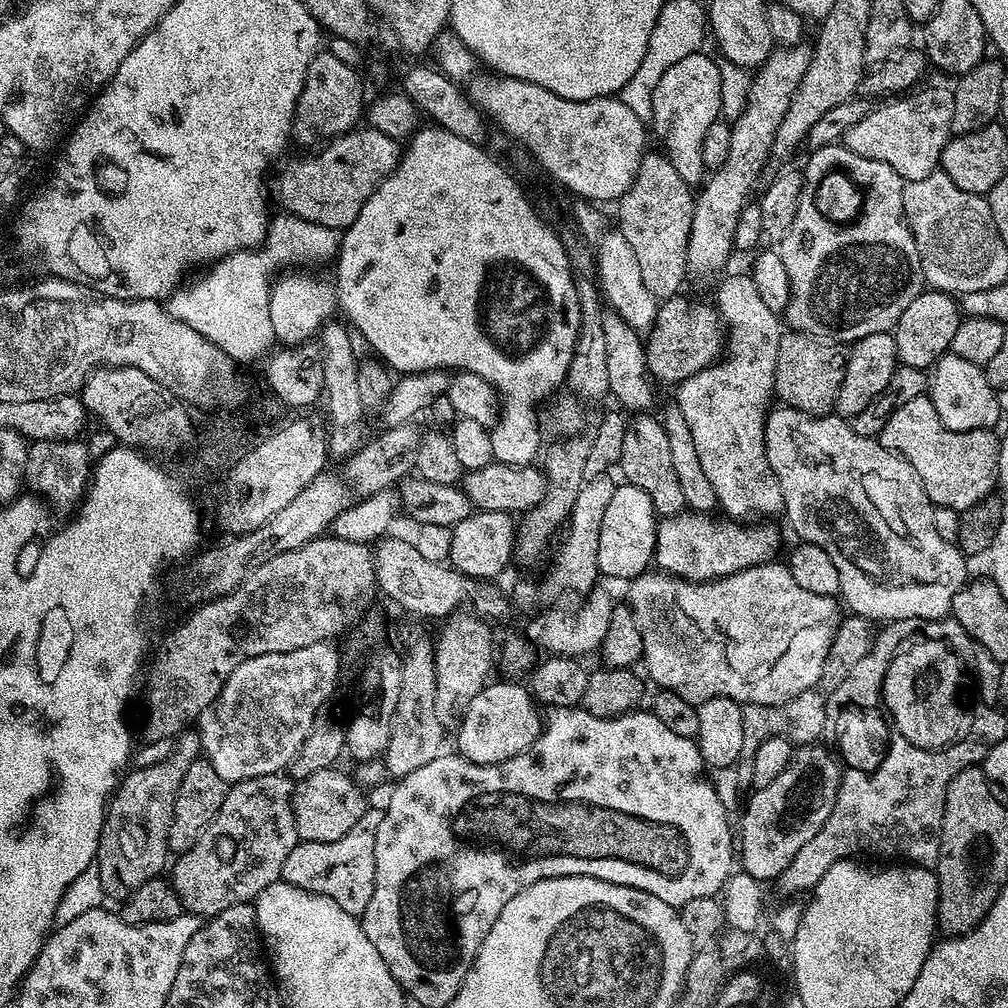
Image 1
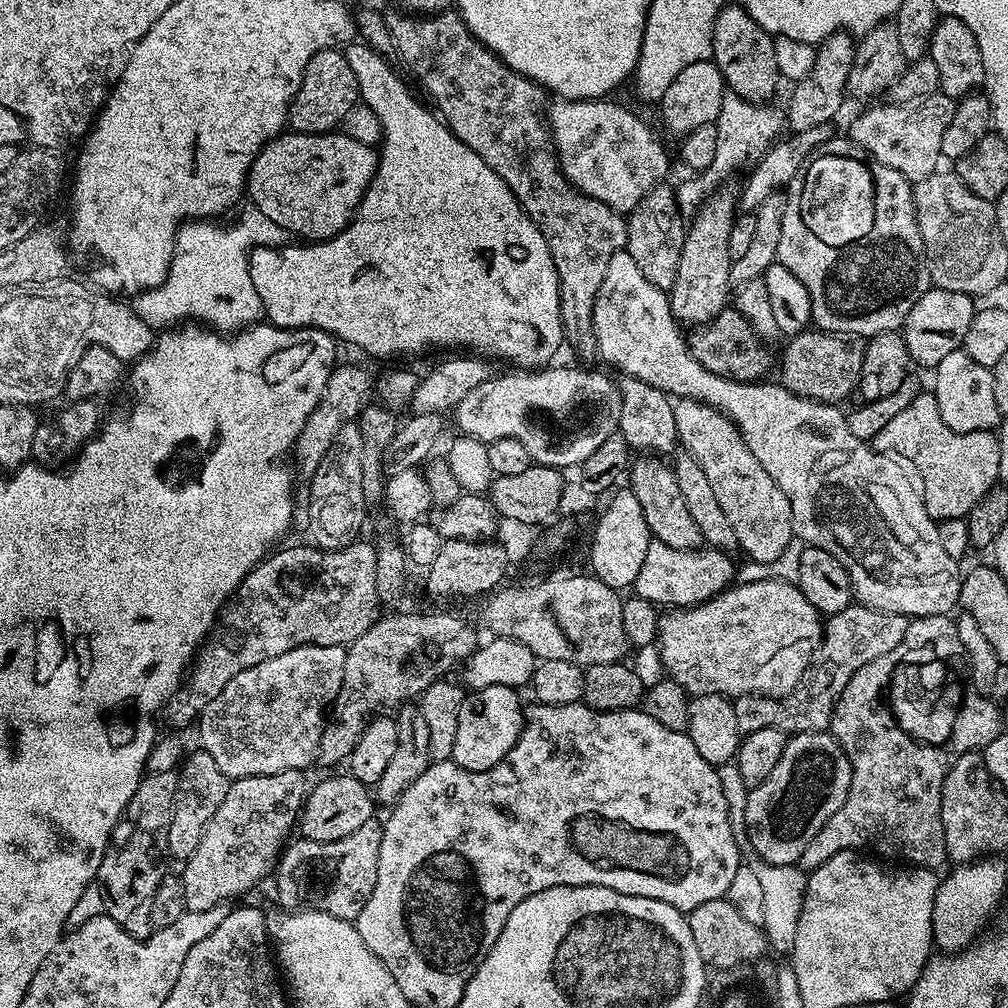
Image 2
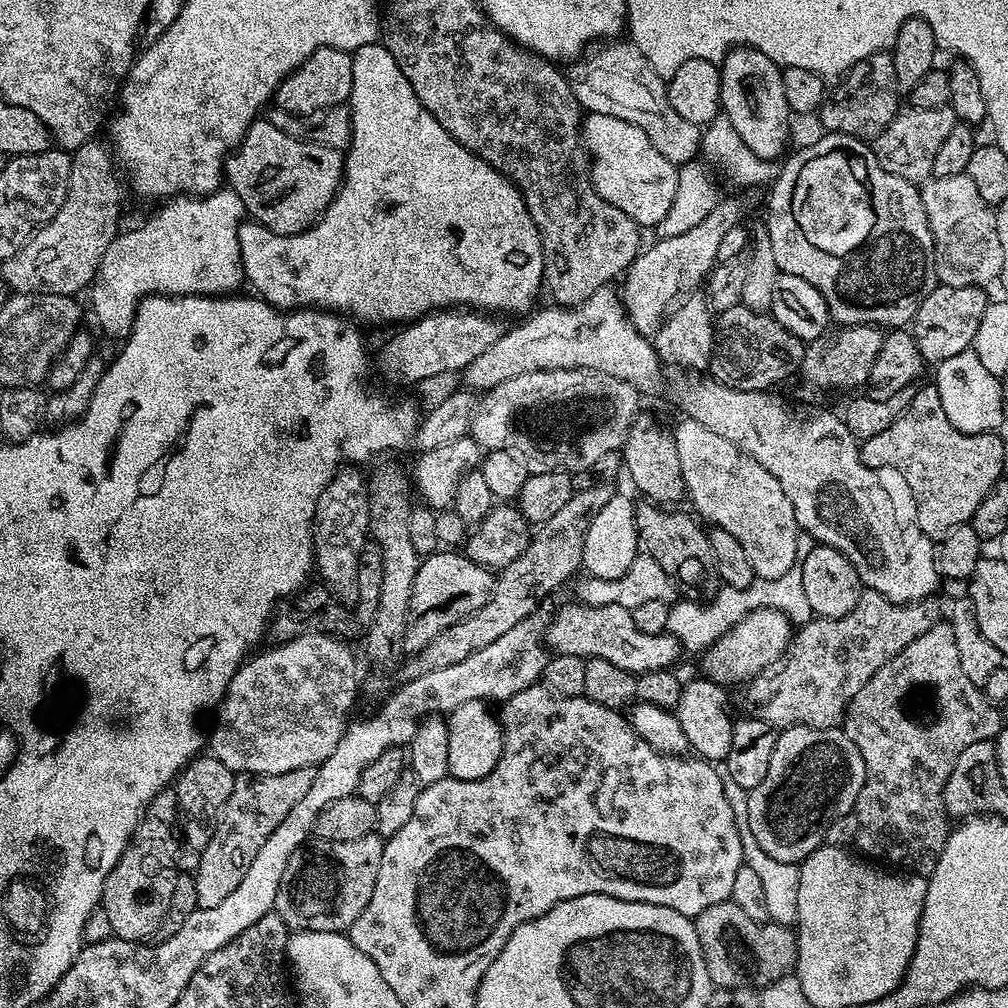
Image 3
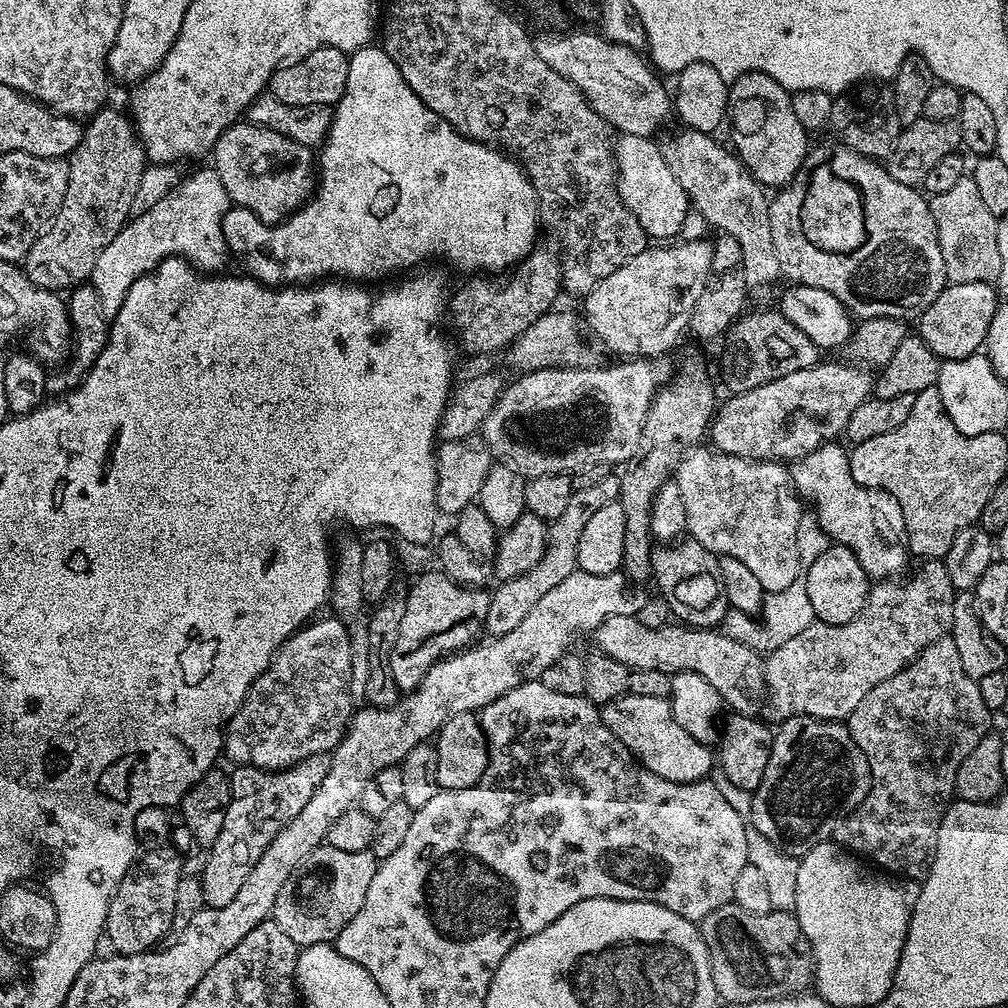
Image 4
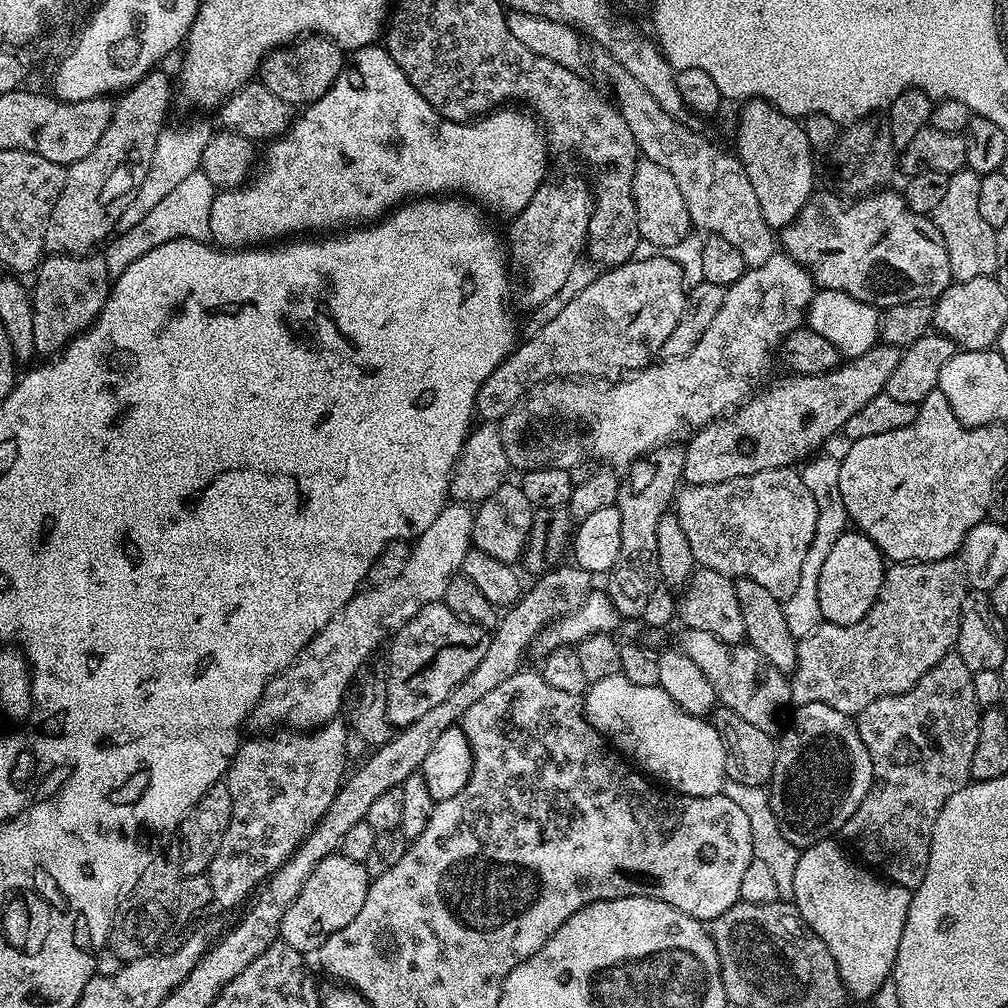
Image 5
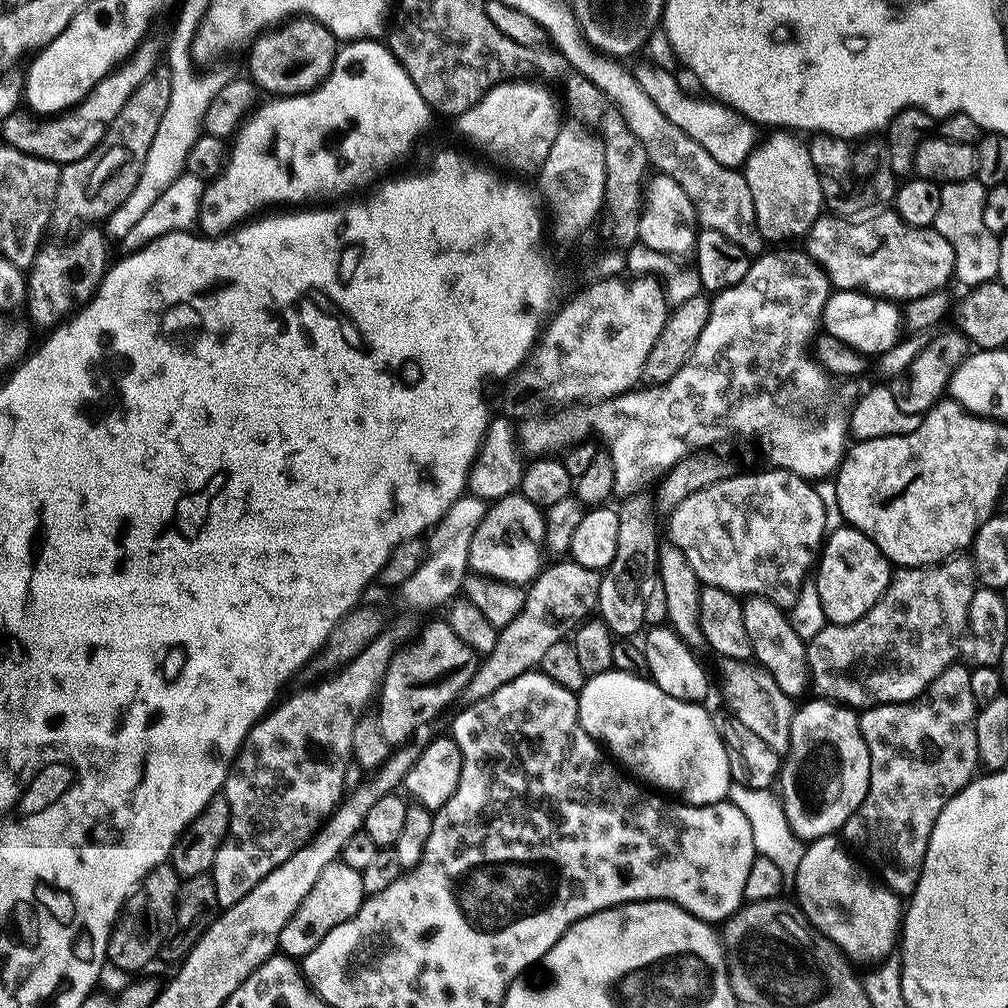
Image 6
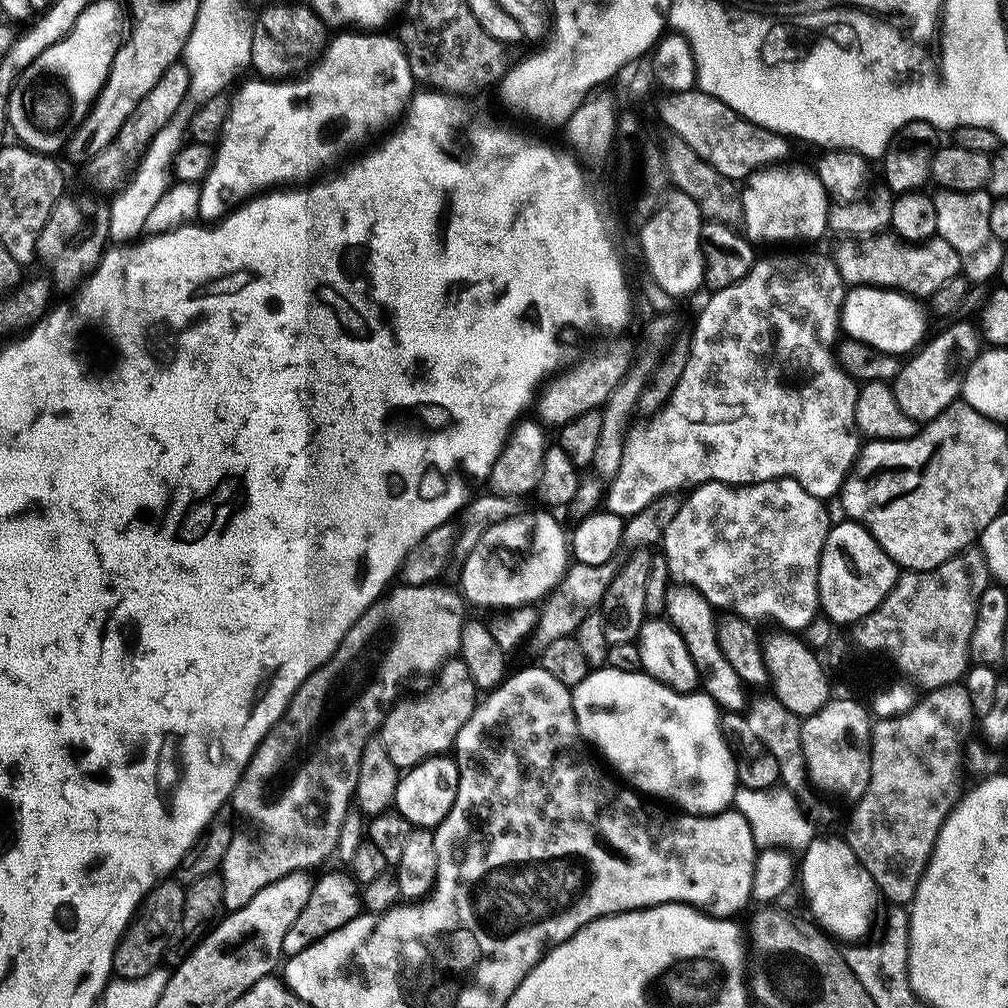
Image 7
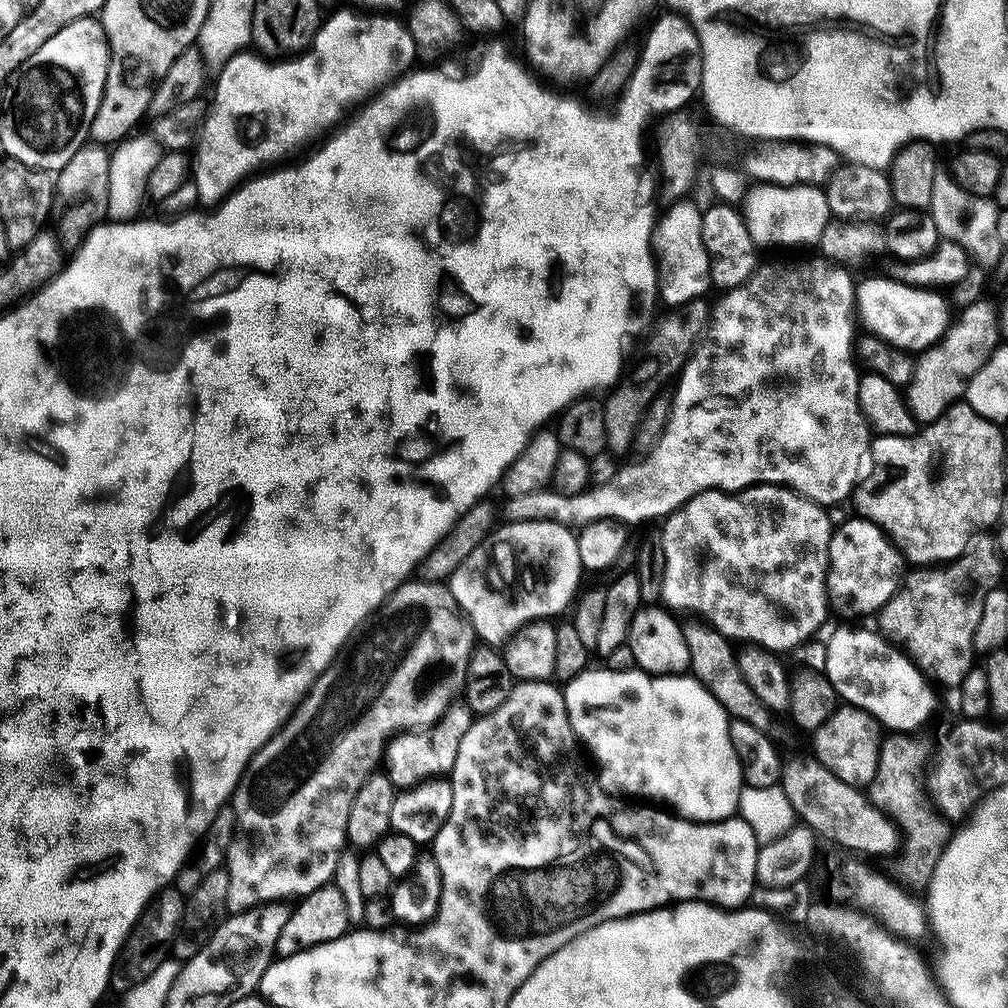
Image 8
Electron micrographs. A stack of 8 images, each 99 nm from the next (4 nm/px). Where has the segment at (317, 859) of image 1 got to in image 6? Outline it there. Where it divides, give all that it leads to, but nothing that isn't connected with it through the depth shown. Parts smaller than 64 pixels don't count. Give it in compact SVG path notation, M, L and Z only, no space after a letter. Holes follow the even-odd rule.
M343 862L326 866L326 870L318 874L310 894L302 898L302 906L298 906L298 910L290 914L290 922L282 926L279 951L289 958L302 958L310 954L310 950L314 950L314 946L334 930L334 926L342 926L342 922L354 918L366 899L362 880L361 872Z

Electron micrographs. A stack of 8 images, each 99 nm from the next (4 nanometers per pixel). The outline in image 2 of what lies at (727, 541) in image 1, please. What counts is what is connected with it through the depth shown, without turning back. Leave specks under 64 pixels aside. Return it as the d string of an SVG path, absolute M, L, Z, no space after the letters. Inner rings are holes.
M649 539L646 560L634 585L635 595L657 606L691 606L711 600L729 587L737 575L737 565L732 565L728 556L731 555L727 551L718 548L675 548L661 540Z

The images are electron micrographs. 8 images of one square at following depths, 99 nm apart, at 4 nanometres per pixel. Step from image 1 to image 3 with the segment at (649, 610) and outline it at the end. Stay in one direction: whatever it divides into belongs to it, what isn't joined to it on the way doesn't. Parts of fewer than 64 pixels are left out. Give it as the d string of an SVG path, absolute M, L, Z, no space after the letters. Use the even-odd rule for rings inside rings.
M754 608L739 617L724 635L719 636L716 642L706 649L702 656L704 668L708 671L705 673L713 680L727 682L729 685L738 680L751 681L752 677L766 670L787 650L793 635L792 621L777 608Z

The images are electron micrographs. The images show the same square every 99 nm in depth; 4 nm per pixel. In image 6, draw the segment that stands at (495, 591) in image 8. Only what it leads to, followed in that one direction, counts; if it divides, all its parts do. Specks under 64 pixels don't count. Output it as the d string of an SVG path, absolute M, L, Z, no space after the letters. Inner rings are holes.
M513 494L504 496L489 507L482 518L468 551L468 567L475 575L511 586L527 586L545 567L546 516L534 502Z

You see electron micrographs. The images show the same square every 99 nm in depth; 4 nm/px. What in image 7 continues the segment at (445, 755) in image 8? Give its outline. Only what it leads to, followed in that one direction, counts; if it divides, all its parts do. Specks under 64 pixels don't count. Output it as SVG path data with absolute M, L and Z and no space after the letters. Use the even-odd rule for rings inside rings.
M463 666L452 667L447 667L440 674L440 688L425 700L393 705L384 716L378 738L382 746L386 746L386 754L390 756L390 762L394 762L396 769L407 770L432 756L443 756L453 751L458 730L466 726L470 714L476 708L478 689Z

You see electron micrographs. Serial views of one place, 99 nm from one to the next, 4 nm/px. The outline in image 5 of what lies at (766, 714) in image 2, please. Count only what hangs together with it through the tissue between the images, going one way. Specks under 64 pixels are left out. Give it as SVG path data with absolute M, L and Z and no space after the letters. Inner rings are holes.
M949 558L946 560L934 560L932 562L889 563L884 573L882 586L878 590L878 598L874 602L874 606L870 606L870 610L866 610L866 614L862 618L858 618L858 622L854 622L850 626L838 626L837 624L822 622L810 635L799 637L796 646L796 665L790 674L792 704L822 702L826 706L834 706L834 710L838 710L842 714L855 717L862 710L866 710L866 706L870 706L870 702L874 702L878 698L902 694L906 690L910 690L930 669L938 666L938 662L942 662L944 656L949 655L955 649L956 639L958 638L958 622L960 621L960 611L962 610L962 598L965 591L966 581L964 574L961 572L959 563L955 559Z

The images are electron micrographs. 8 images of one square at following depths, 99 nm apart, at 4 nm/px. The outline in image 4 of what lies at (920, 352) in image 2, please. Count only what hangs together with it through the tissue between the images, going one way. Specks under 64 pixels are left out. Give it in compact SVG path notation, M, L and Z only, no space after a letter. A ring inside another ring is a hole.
M989 281L949 283L940 291L938 298L919 313L918 335L941 361L977 355L984 347L986 330L990 328L990 318L994 318L997 303L997 289Z

